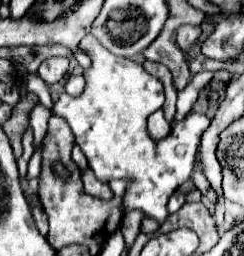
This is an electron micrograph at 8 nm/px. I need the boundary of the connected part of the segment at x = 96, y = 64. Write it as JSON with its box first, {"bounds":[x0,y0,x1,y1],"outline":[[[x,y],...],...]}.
{"bounds":[52,33,210,225],"outline":[[[88,33],[88,37],[84,37],[80,41],[80,49],[84,49],[90,59],[92,65],[84,71],[86,77],[86,87],[84,93],[80,93],[80,97],[72,97],[68,93],[62,93],[58,97],[58,101],[52,107],[54,115],[60,115],[68,121],[76,145],[84,151],[96,179],[132,179],[130,187],[126,189],[124,195],[124,203],[122,209],[130,211],[130,209],[140,209],[146,213],[146,217],[155,219],[160,225],[165,221],[168,216],[168,197],[170,191],[174,191],[178,185],[182,185],[184,181],[188,181],[192,169],[194,169],[194,161],[196,161],[196,149],[200,145],[200,137],[206,131],[206,127],[210,125],[208,115],[204,113],[192,113],[188,115],[188,119],[184,119],[182,123],[178,123],[172,133],[168,137],[164,137],[162,141],[154,141],[150,139],[148,131],[146,131],[146,119],[148,115],[152,115],[154,111],[158,111],[164,103],[164,87],[162,81],[152,77],[150,73],[144,71],[144,67],[140,63],[134,63],[126,57],[116,57],[112,55],[108,49],[104,49],[96,37],[92,37]]]}

